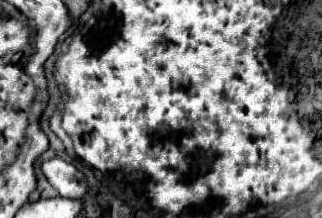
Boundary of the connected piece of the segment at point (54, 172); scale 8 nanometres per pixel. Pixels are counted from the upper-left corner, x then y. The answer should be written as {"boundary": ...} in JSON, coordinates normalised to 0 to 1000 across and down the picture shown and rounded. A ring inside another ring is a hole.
{"boundary":[[[189,720],[134,739],[127,784],[146,812],[146,830],[183,876],[189,904],[252,913],[270,885],[270,839],[258,794],[245,794],[220,748],[196,739]]]}

